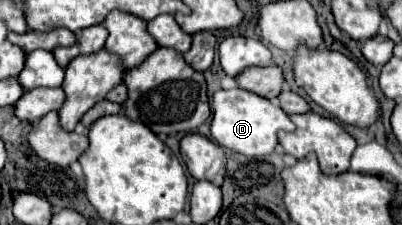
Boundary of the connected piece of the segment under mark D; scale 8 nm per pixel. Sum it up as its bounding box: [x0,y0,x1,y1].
[211,88,295,158]

